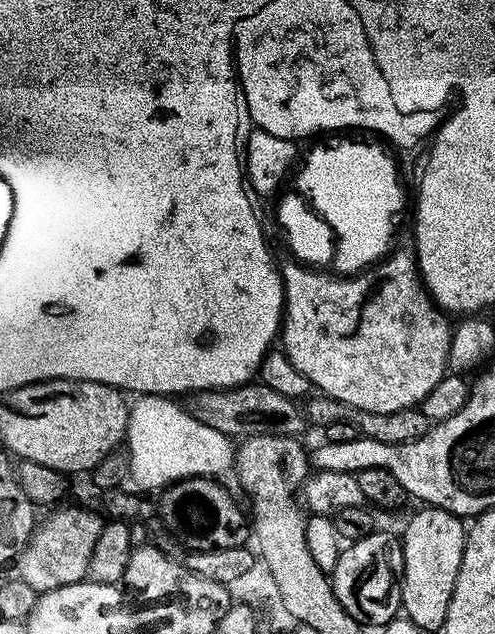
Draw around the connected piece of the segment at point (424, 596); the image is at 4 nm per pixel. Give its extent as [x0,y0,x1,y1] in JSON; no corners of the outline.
[401,507,467,615]

